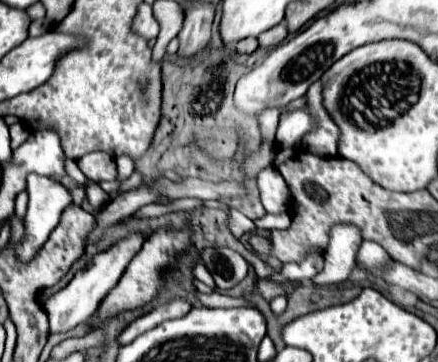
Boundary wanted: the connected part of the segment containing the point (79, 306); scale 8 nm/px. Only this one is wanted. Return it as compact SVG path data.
M130 233L128 237L112 243L108 247L108 251L94 255L92 263L86 269L78 271L64 289L60 289L56 295L52 295L44 305L48 319L50 319L50 333L66 333L66 331L74 329L76 325L88 321L98 311L100 301L106 297L106 293L120 281L124 269L128 267L130 259L140 251L144 239L146 237L142 233Z

